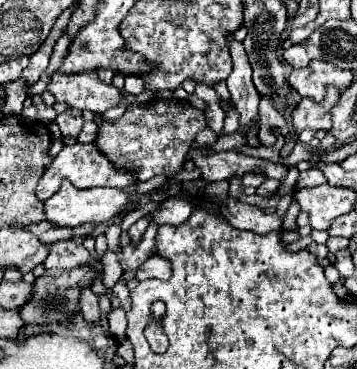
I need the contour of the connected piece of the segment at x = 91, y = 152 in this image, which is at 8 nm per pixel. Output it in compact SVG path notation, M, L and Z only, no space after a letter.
M75 143L71 147L63 147L59 155L53 159L53 163L43 171L35 195L39 195L41 201L49 199L57 189L61 179L69 179L77 189L93 189L93 187L113 187L113 189L127 189L137 183L137 171L129 171L127 167L115 165L109 161L93 143Z

